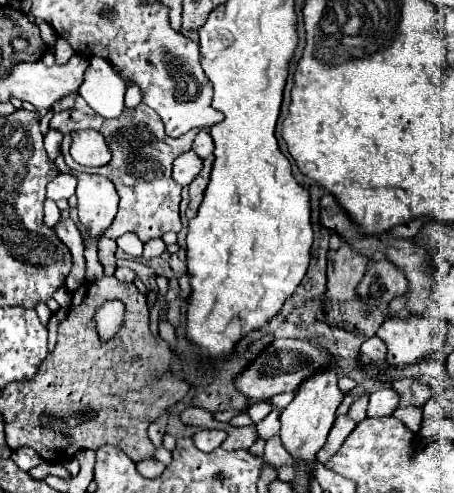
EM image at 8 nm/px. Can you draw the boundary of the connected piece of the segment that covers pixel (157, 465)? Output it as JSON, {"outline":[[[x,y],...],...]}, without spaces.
{"outline":[[[144,459],[144,461],[140,461],[136,467],[138,467],[138,471],[140,471],[144,477],[158,477],[158,475],[162,475],[162,471],[166,469],[166,465],[160,463],[160,461],[156,461],[156,459]]]}

